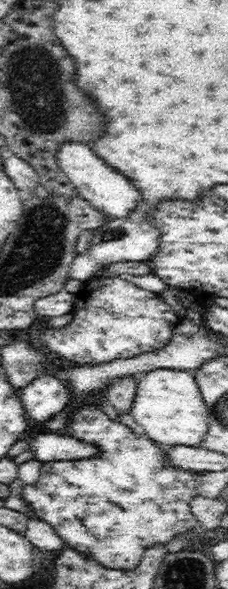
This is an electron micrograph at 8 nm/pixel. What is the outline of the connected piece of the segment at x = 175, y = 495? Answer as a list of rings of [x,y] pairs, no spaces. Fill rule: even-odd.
[[[82,403],[66,423],[68,436],[98,447],[98,457],[42,462],[40,477],[34,485],[25,484],[23,498],[34,515],[48,522],[63,539],[65,546],[89,553],[92,560],[113,570],[132,571],[140,563],[145,547],[167,544],[174,537],[190,530],[192,543],[207,539],[208,533],[199,527],[192,514],[191,501],[197,495],[195,479],[200,471],[176,469],[165,459],[165,447],[158,447],[146,435],[138,435],[118,420],[112,420],[96,403]]]

